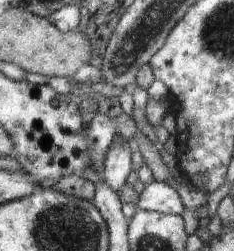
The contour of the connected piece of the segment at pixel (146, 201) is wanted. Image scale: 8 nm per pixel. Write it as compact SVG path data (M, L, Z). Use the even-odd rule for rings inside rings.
M152 182L145 185L139 195L138 209L181 216L184 211L182 198L172 185L166 182Z

